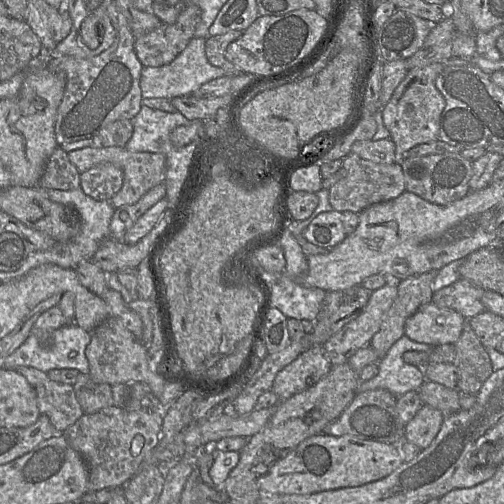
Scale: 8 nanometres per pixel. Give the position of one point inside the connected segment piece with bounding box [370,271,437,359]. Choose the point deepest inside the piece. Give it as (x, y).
(414, 292)

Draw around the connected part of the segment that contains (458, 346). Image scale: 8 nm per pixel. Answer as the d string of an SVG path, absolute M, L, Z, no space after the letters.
M469 320L459 340L454 344L455 365L461 370L458 390L462 394L476 395L494 369L488 352L480 342Z

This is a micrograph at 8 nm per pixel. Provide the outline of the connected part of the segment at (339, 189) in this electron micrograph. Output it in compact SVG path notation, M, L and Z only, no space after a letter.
M350 153L343 159L346 176L329 189L329 201L334 210L360 213L369 206L392 200L406 191L401 159L393 164L379 164Z

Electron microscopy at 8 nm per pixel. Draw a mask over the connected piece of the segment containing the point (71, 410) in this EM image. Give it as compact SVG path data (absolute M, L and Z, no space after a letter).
M33 367L15 369L35 389L41 415L46 415L56 432L63 433L84 413L70 384L52 381L47 373Z

